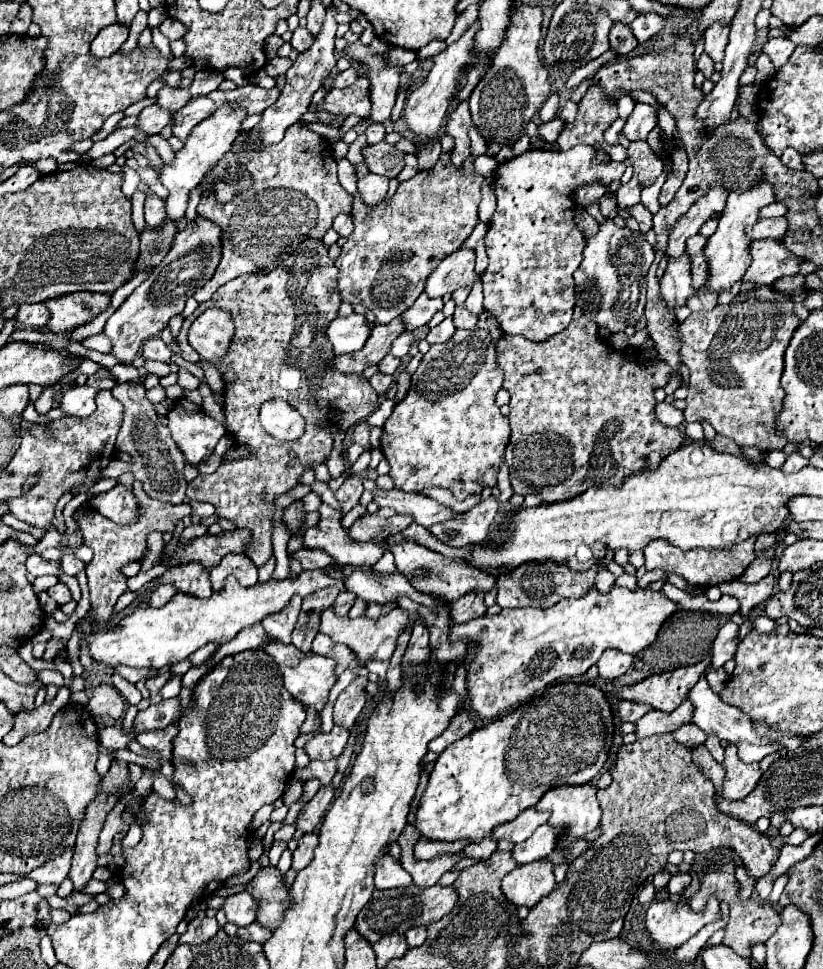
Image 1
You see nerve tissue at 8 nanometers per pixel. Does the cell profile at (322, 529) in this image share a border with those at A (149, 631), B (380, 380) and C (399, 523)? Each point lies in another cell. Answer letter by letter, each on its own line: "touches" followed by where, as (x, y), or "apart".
A: touches (354, 564)
B: apart
C: touches (355, 541)

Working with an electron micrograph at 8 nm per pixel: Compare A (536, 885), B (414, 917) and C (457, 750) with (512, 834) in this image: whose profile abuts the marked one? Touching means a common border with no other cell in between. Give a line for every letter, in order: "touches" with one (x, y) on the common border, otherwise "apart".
A: apart
B: apart
C: touches (512, 819)

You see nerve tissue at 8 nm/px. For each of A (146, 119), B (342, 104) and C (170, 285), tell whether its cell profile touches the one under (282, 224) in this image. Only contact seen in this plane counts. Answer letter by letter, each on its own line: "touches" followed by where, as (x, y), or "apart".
A: apart
B: apart
C: touches (220, 251)

